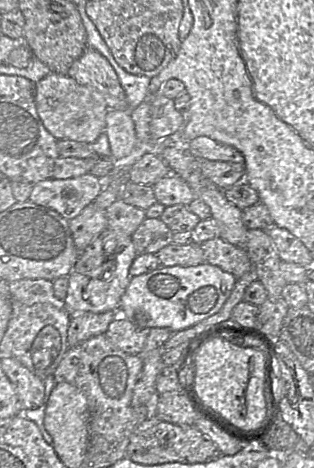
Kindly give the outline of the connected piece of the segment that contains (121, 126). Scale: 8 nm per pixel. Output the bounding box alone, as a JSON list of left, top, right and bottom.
[105,110,136,161]

